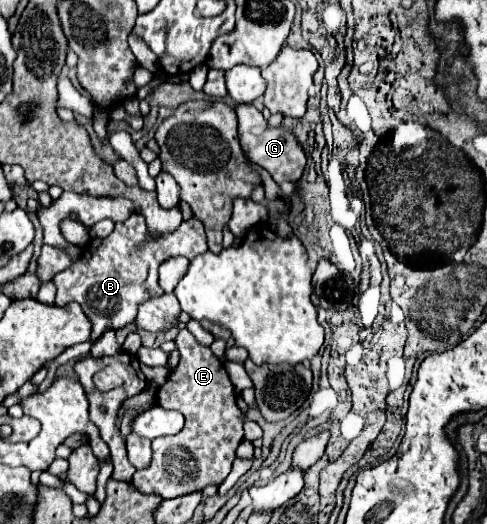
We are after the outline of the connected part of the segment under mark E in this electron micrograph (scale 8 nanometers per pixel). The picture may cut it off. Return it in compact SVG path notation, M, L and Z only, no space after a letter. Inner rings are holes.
M182 328L176 346L180 350L180 362L170 372L166 384L158 388L158 406L166 410L180 410L186 416L186 424L176 436L162 436L152 440L152 462L144 470L136 470L132 484L142 494L160 494L162 498L176 498L196 490L204 490L210 484L222 484L232 462L236 448L244 438L244 416L236 406L234 386L226 374L224 364L212 354L208 346L196 342L196 338Z

